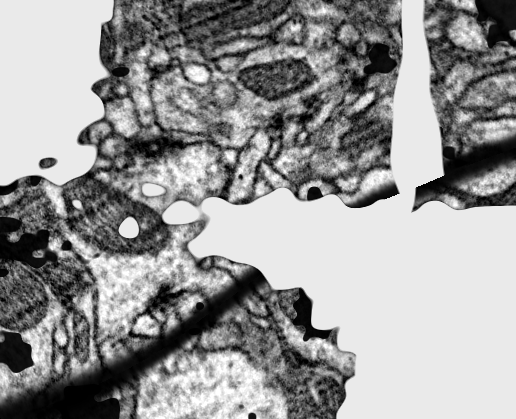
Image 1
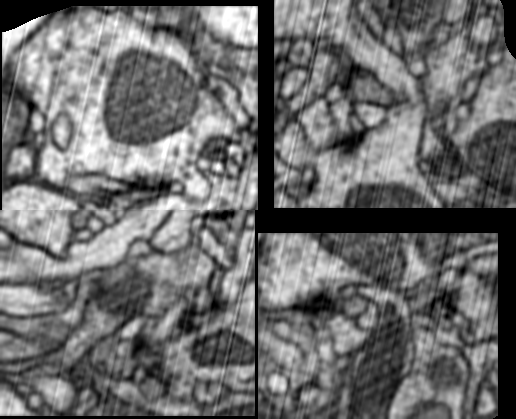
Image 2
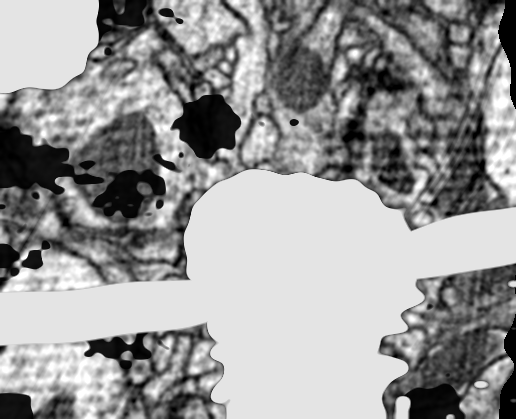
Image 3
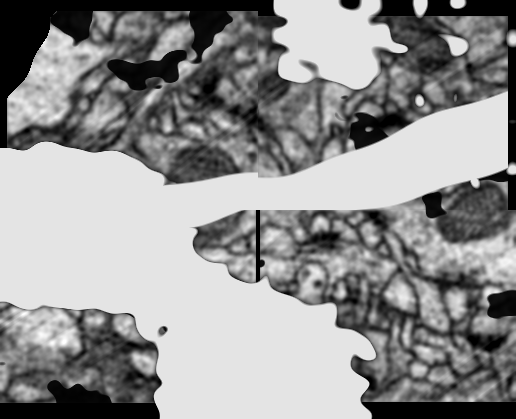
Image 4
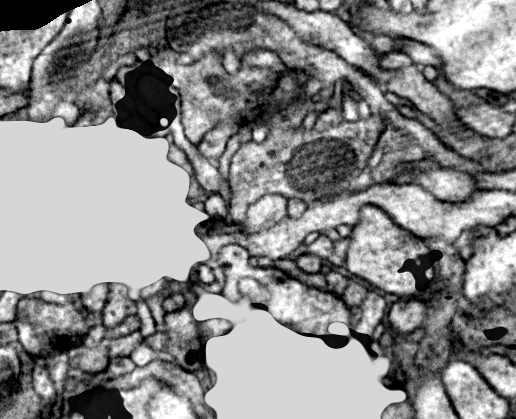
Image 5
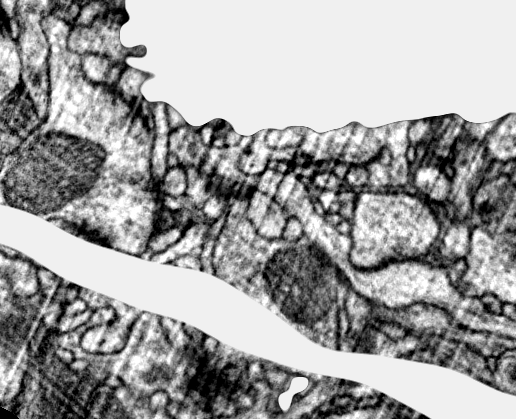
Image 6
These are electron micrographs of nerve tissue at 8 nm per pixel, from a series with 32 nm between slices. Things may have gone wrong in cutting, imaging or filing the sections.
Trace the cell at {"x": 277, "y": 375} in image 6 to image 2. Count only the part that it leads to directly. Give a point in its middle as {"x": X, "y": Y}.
{"x": 130, "y": 328}

